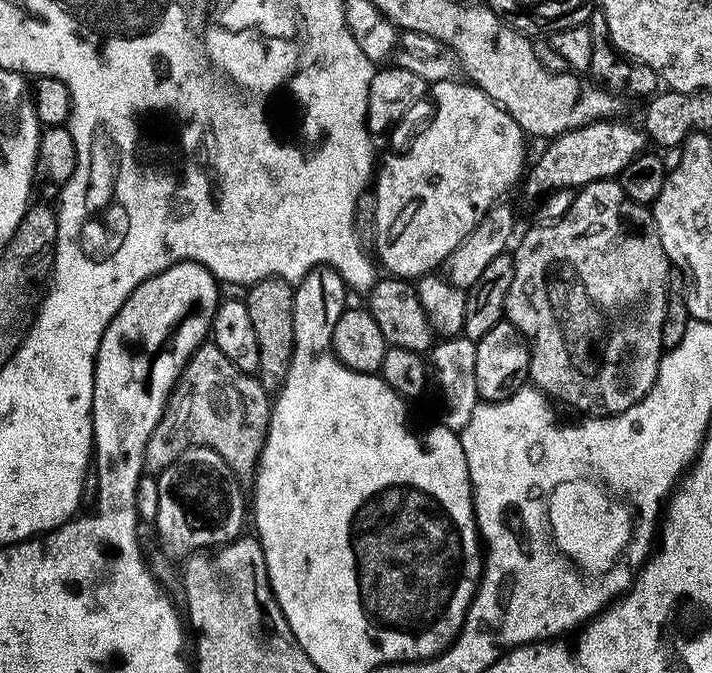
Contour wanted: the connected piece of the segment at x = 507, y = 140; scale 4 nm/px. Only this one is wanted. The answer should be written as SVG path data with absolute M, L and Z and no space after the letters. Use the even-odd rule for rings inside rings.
M455 79L447 80L441 84L435 85L434 96L436 92L436 117L432 120L432 125L417 138L412 144L412 149L405 156L392 156L388 161L383 161L382 167L379 169L378 175L374 180L374 193L377 198L377 244L375 255L380 255L379 263L389 268L393 277L415 281L421 276L431 276L437 270L443 269L448 263L450 254L454 254L454 250L458 250L458 246L462 246L462 242L466 242L466 238L470 238L470 234L474 234L474 230L478 226L478 222L482 222L482 218L486 218L486 214L495 208L498 201L516 184L516 175L520 172L520 163L524 160L524 140L526 141L526 133L517 126L507 112L491 100L481 88L477 88L471 82L463 82L464 84L456 84Z

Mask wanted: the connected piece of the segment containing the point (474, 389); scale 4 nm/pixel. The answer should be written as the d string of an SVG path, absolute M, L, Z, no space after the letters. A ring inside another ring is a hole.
M464 335L454 340L441 339L427 357L430 400L432 396L436 416L440 419L437 420L439 427L463 434L466 426L470 426L470 418L474 418L474 410L482 402L478 394L477 359L476 341L468 340Z

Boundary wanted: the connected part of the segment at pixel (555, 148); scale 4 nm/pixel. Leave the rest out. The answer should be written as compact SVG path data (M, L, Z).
M620 118L601 120L598 124L556 137L545 147L548 149L537 158L524 186L525 198L536 206L547 200L552 193L560 192L564 188L579 190L597 184L600 180L619 178L626 166L630 166L630 162L645 155L650 148L647 135L639 127L631 128L622 121Z

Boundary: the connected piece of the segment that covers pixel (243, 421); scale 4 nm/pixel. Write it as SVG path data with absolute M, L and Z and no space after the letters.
M206 342L190 358L190 362L180 375L176 389L168 399L164 417L158 422L144 455L144 470L148 474L159 474L178 464L191 448L209 448L230 466L230 470L242 482L255 481L256 471L260 468L260 459L268 441L268 431L272 421L270 394L260 384L255 375L238 370L215 342Z

